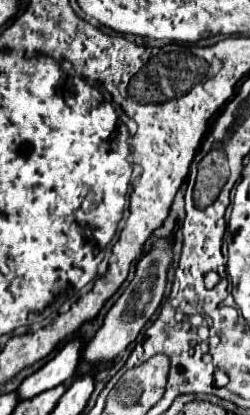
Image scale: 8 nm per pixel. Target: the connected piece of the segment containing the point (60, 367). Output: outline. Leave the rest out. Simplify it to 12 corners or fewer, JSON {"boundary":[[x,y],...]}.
{"boundary":[[83,341],[61,351],[19,385],[21,399],[65,383],[81,361]]}

